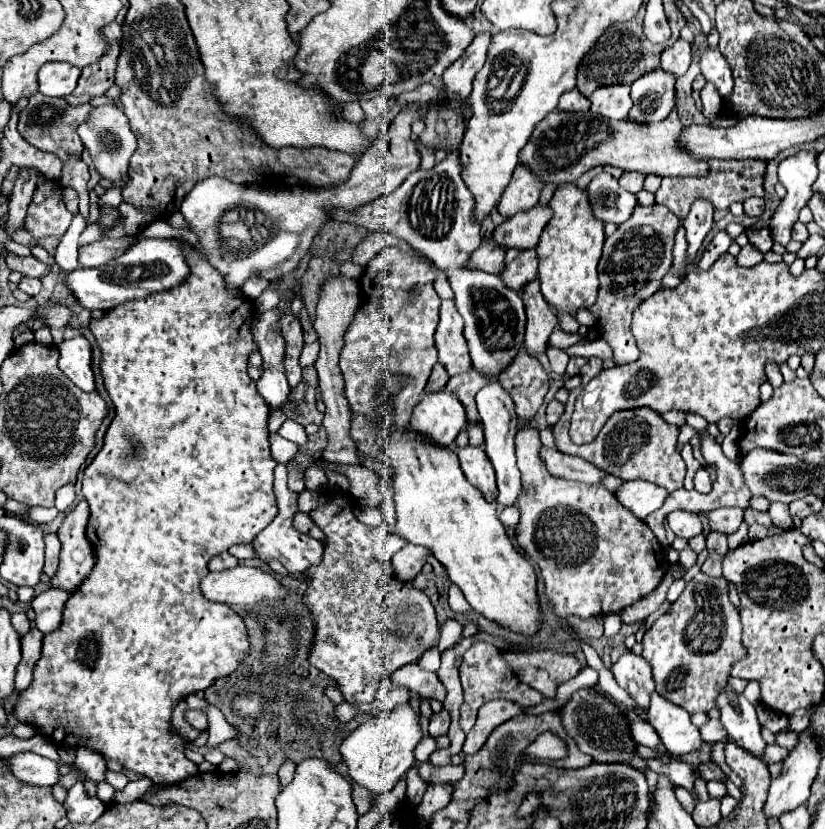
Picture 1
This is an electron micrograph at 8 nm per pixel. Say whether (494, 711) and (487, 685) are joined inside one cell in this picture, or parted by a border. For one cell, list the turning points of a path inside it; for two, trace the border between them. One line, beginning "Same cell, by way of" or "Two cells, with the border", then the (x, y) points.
Two cells, with the border (467, 733), (476, 724), (478, 711), (480, 711), (483, 704), (496, 699), (505, 699), (512, 700), (525, 707)

